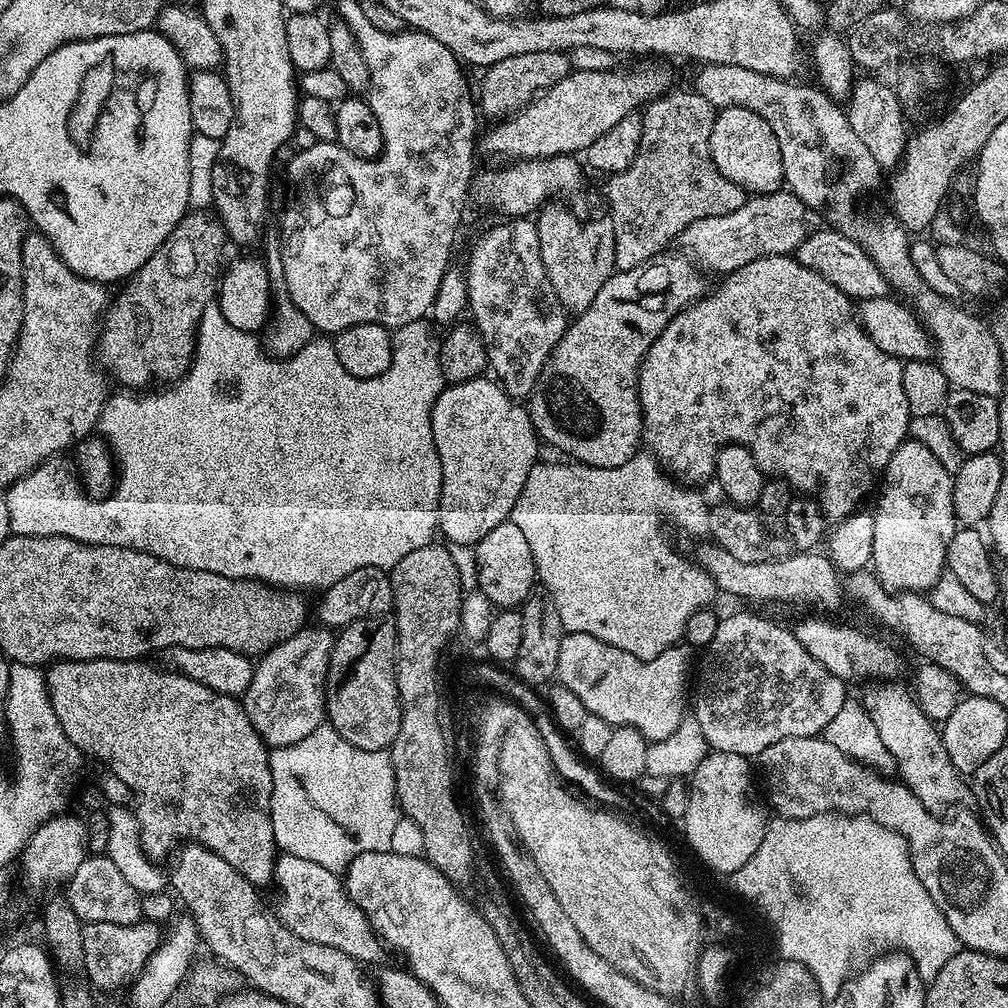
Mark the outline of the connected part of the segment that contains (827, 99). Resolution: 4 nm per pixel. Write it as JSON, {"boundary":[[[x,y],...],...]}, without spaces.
{"boundary":[[[701,63],[697,68],[694,90],[702,94],[706,102],[718,110],[731,107],[750,110],[774,130],[782,154],[787,191],[806,202],[808,208],[826,214],[827,223],[829,220],[835,231],[858,242],[858,246],[874,258],[889,286],[901,288],[909,296],[911,307],[932,337],[935,355],[940,355],[938,363],[949,385],[974,390],[974,394],[999,397],[1005,391],[1006,366],[991,327],[966,309],[959,308],[955,299],[934,291],[923,280],[911,261],[910,233],[899,220],[879,220],[876,216],[856,212],[855,202],[848,200],[848,196],[870,195],[880,184],[882,170],[874,154],[870,154],[870,149],[852,129],[849,115],[839,109],[837,101],[820,86],[811,88],[808,84],[767,76],[736,64]]]}

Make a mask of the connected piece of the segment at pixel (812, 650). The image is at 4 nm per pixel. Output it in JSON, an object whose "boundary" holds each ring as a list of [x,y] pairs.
{"boundary":[[[808,616],[794,624],[794,631],[798,642],[806,646],[806,654],[810,654],[814,662],[822,662],[830,674],[842,681],[892,682],[899,677],[896,676],[900,672],[899,654],[860,628],[851,628],[848,624],[838,624],[834,620],[823,620],[820,616]]]}

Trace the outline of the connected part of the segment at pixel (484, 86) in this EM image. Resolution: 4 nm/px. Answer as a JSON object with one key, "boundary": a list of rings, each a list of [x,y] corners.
{"boundary":[[[539,52],[538,54],[518,54],[514,58],[502,58],[502,62],[494,62],[489,68],[483,69],[484,78],[480,82],[480,96],[478,92],[478,112],[481,117],[489,116],[492,122],[507,119],[532,102],[541,92],[547,91],[555,83],[566,78],[570,71],[570,60],[562,52]]]}

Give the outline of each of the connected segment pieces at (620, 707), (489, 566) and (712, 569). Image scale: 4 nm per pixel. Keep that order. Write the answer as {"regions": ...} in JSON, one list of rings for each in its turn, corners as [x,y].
{"regions":[[[[569,632],[561,638],[555,679],[570,690],[574,690],[574,694],[582,698],[582,702],[593,717],[601,716],[608,726],[636,728],[644,735],[645,740],[653,742],[668,738],[682,723],[689,711],[690,685],[694,680],[692,653],[694,653],[694,648],[687,642],[681,642],[672,648],[662,650],[658,658],[643,660],[634,658],[634,654],[626,654],[626,650],[618,650],[618,646],[610,646],[590,634]]],[[[505,522],[494,526],[486,538],[482,538],[474,545],[477,560],[477,582],[479,591],[484,591],[484,596],[492,604],[497,604],[497,609],[512,610],[524,603],[531,595],[537,583],[534,558],[530,554],[530,546],[518,526]]],[[[710,544],[706,552],[698,556],[701,567],[711,574],[717,589],[724,595],[736,596],[744,600],[768,602],[770,600],[804,600],[818,603],[824,608],[836,608],[842,602],[842,588],[839,573],[832,560],[818,550],[794,552],[788,558],[782,556],[766,562],[741,562],[732,554]]]]}

